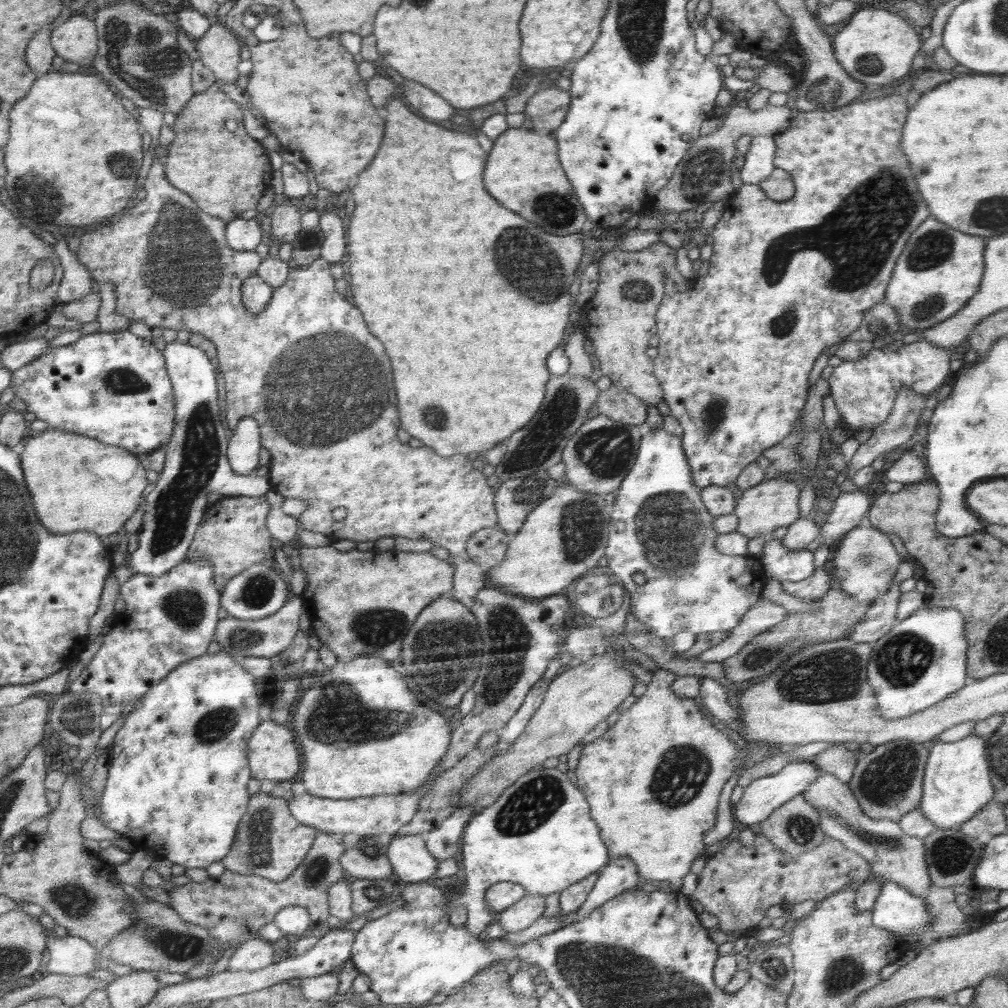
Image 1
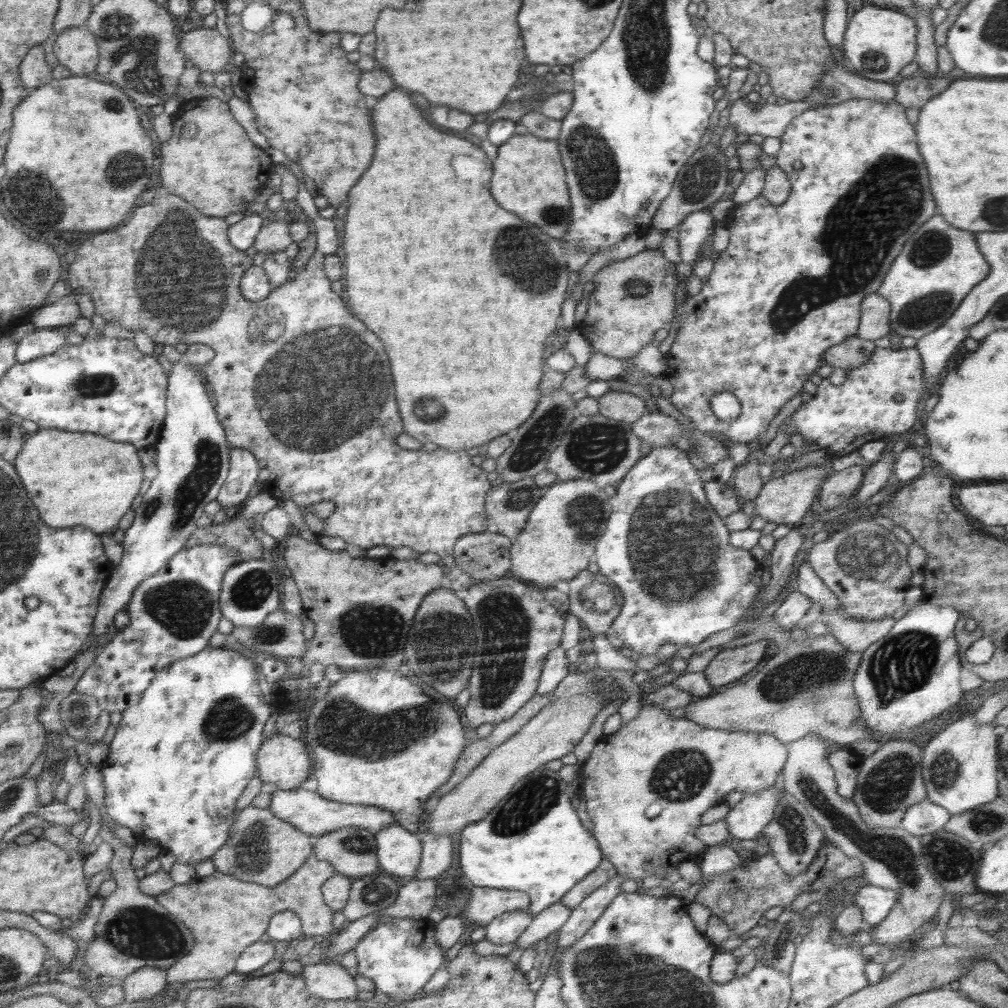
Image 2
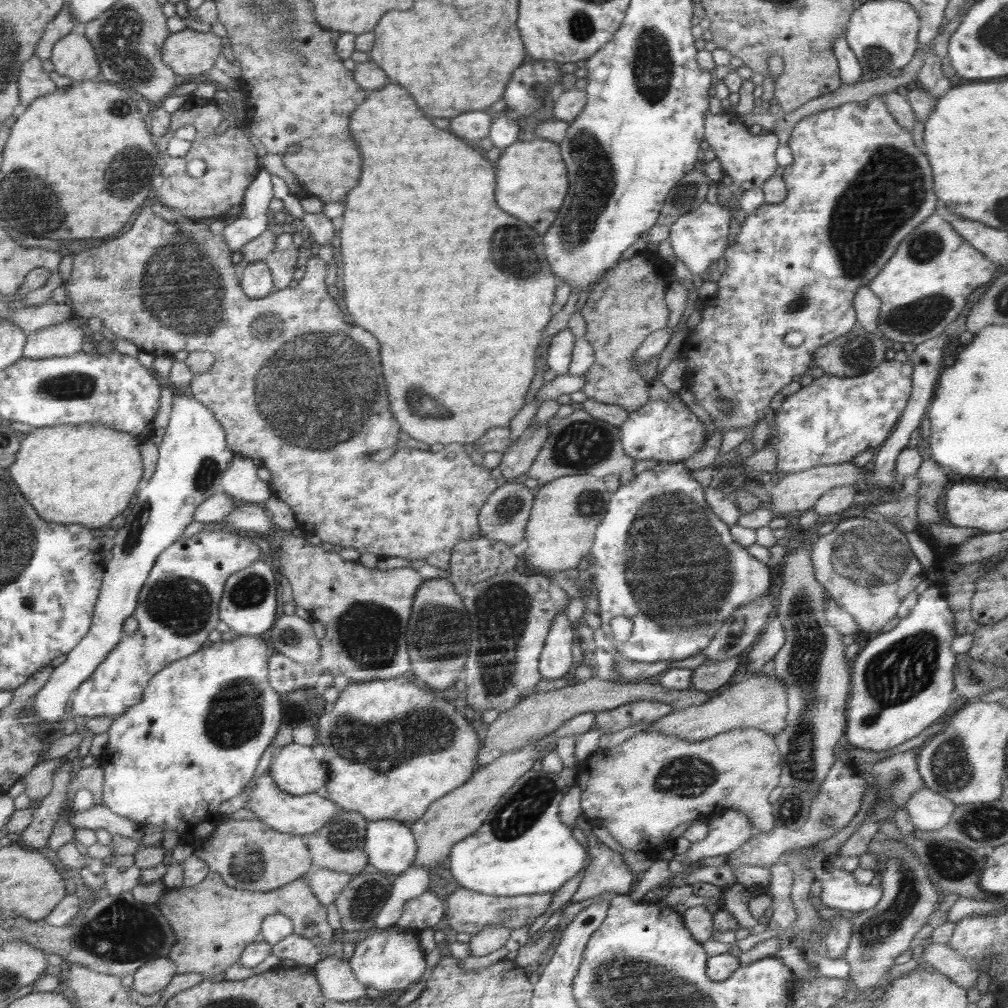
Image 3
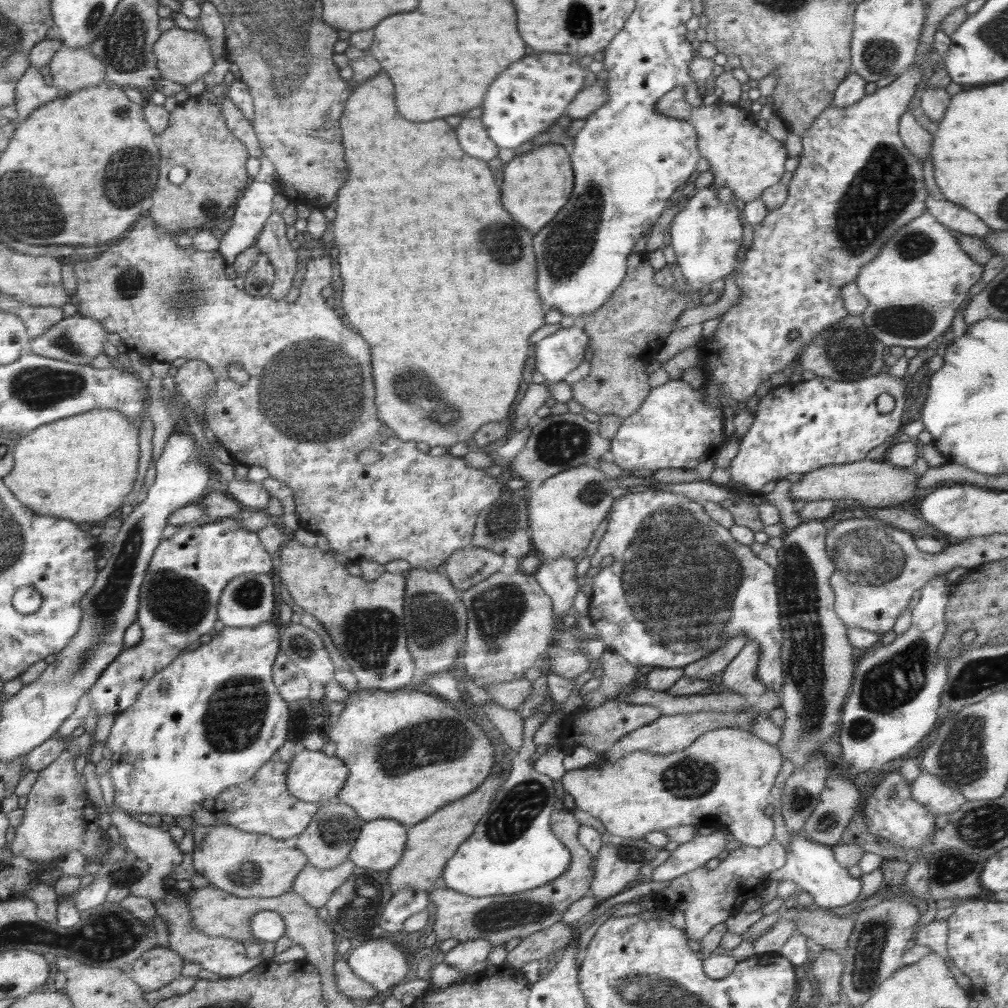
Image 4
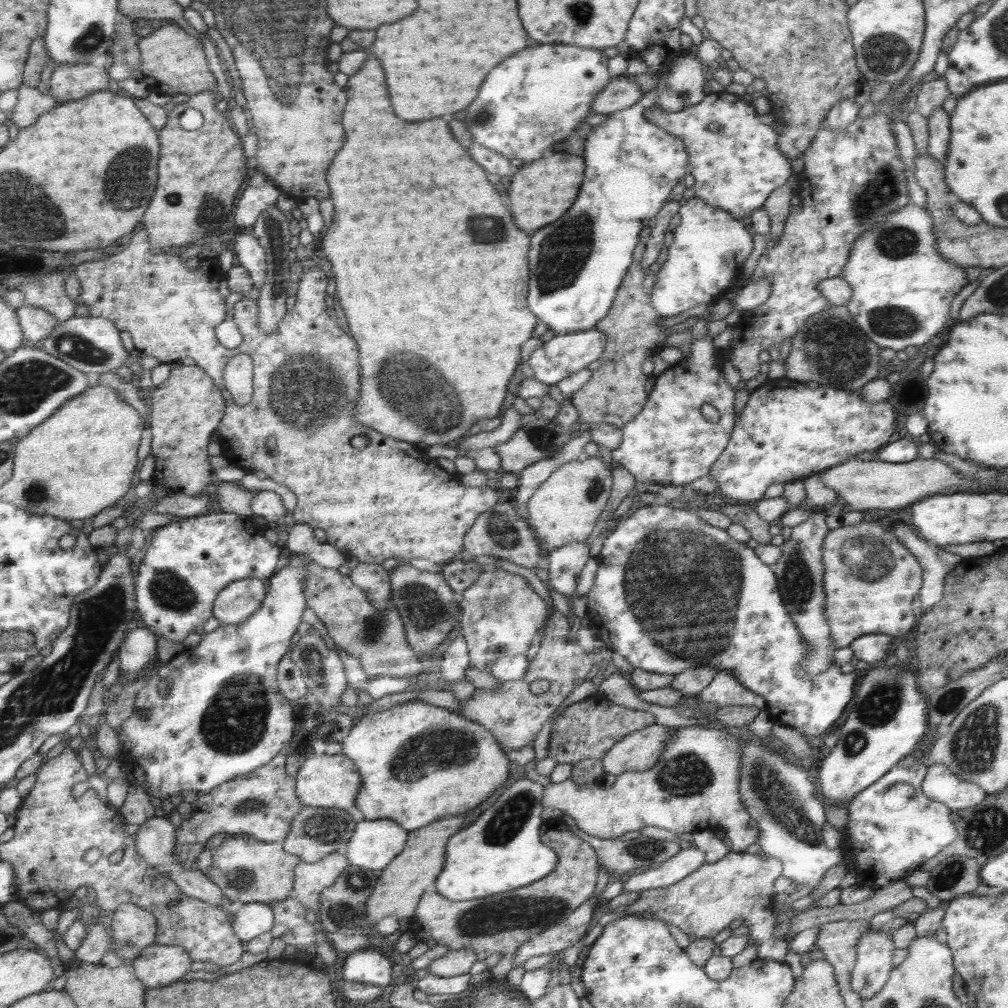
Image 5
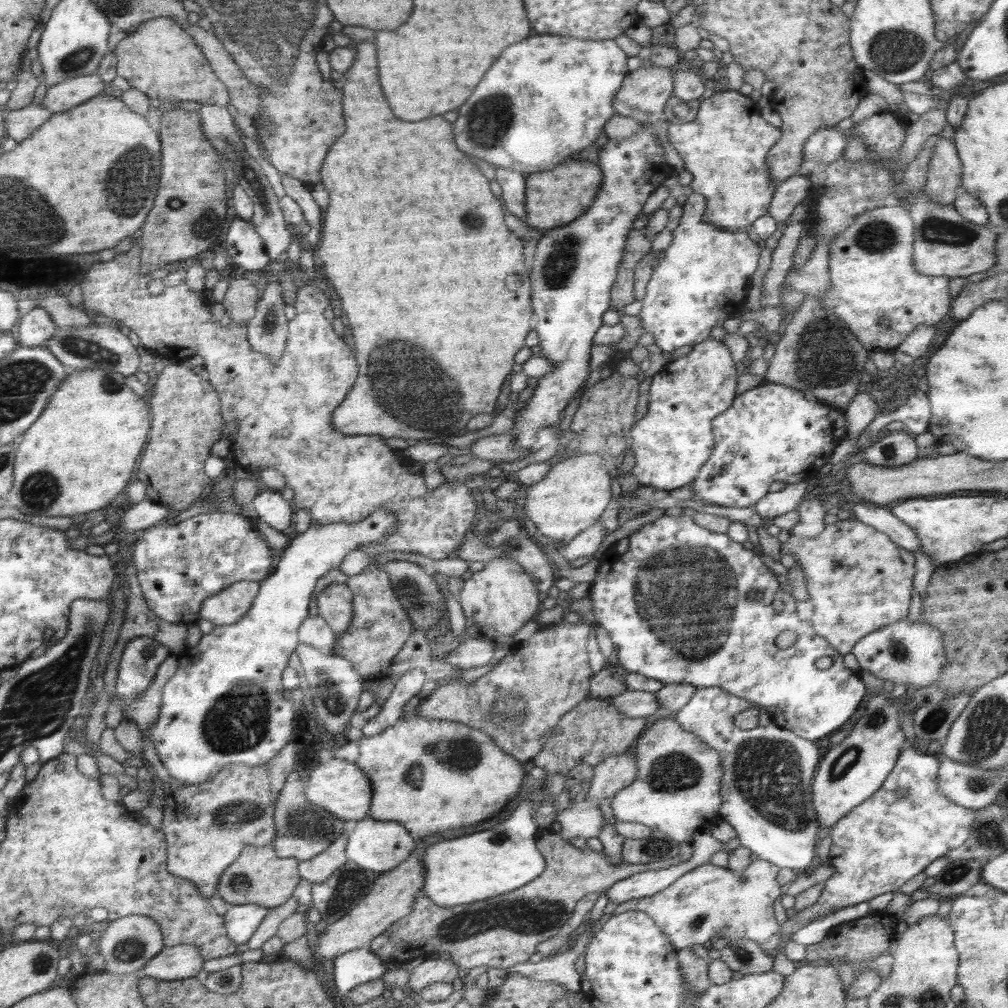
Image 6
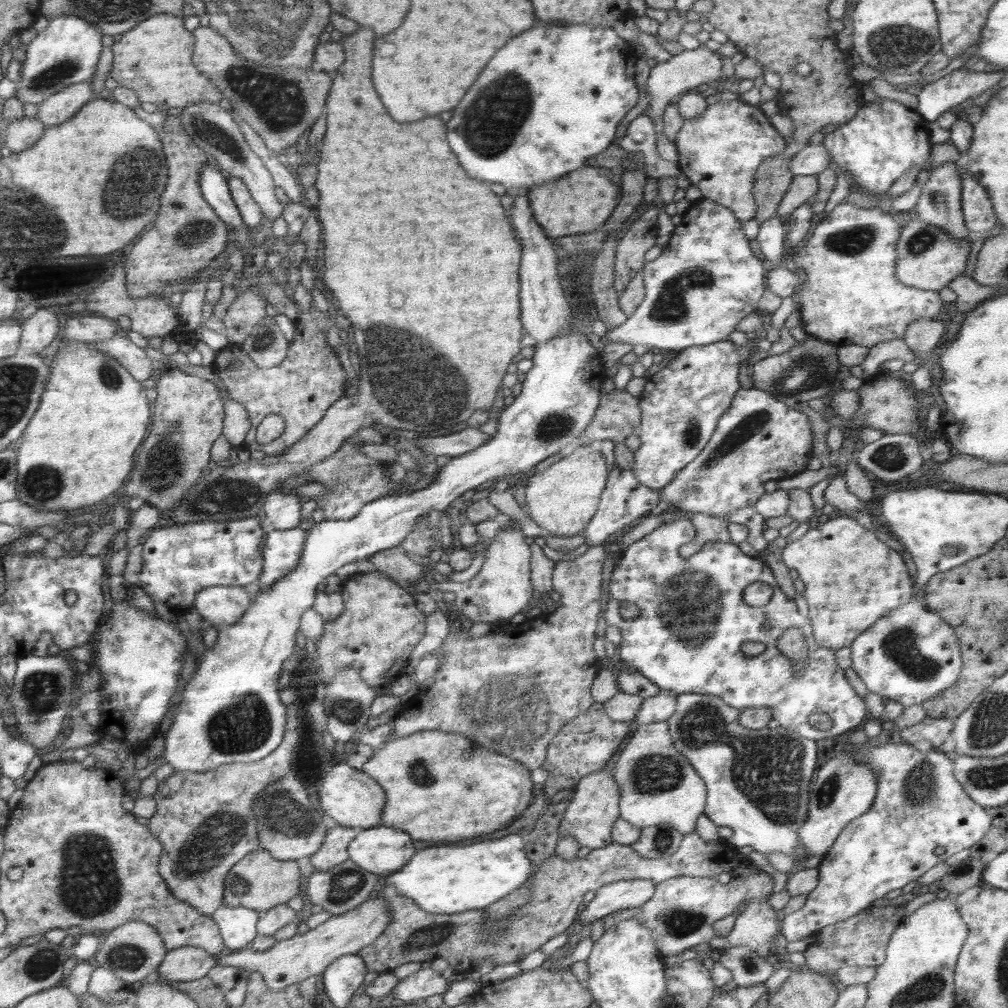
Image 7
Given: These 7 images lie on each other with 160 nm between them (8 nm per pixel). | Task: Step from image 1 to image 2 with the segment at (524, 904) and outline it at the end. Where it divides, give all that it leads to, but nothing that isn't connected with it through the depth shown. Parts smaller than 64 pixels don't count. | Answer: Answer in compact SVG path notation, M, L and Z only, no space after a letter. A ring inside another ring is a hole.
M517 910L496 917L485 926L485 939L492 944L510 944L526 930L534 918L529 910Z

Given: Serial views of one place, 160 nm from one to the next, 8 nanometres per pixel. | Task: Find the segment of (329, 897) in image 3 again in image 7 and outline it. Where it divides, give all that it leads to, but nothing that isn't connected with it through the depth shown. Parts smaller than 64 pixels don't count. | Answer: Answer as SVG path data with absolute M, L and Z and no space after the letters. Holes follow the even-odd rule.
M338 824L330 829L321 849L310 858L312 866L319 871L327 871L330 867L349 860L348 845L354 840L358 831Z

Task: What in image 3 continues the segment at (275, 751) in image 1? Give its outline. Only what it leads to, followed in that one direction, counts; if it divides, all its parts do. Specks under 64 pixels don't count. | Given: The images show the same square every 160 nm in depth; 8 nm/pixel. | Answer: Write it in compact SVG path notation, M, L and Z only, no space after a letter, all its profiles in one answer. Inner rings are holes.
M410 677L350 682L340 692L332 710L328 708L328 712L320 716L314 727L315 745L326 748L330 781L326 778L326 766L320 764L320 760L314 760L312 748L295 743L280 750L268 774L288 794L316 793L325 786L327 799L334 801L342 809L361 813L368 822L395 820L412 828L434 801L465 785L480 768L477 764L478 750L481 750L480 740L466 718L462 718L462 714L454 710L454 703L440 700L438 696L434 696L434 692L424 692L422 688L410 684Z

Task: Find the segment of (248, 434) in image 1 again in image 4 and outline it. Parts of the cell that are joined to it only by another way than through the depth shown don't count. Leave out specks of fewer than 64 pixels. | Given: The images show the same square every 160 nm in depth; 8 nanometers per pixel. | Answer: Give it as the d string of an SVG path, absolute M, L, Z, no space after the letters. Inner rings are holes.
M235 463L233 465L236 479L228 481L228 492L233 495L236 501L239 500L242 502L246 509L265 510L271 499L268 491L264 490L258 482L251 481L250 479L249 481L244 481L242 479L247 476L248 466Z

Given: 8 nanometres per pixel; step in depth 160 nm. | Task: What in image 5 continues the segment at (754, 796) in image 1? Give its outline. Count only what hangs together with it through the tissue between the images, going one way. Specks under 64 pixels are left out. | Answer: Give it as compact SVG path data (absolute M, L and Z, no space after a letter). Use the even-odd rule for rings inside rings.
M684 845L674 857L661 865L637 871L624 883L623 892L643 892L675 885L705 863L706 852Z

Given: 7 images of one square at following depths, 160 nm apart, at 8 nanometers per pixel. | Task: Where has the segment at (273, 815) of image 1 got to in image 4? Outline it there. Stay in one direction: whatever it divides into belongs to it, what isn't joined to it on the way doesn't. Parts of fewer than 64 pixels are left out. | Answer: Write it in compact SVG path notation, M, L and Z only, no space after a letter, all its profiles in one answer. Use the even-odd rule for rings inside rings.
M190 815L175 816L175 824L187 831L190 829L194 837L193 865L196 872L199 872L208 878L209 882L226 893L237 895L238 898L272 898L288 893L293 888L293 882L296 880L298 873L310 864L308 856L298 848L297 837L286 839L272 838L269 834L258 832L246 832L238 830L236 826L230 825L199 825L196 824Z

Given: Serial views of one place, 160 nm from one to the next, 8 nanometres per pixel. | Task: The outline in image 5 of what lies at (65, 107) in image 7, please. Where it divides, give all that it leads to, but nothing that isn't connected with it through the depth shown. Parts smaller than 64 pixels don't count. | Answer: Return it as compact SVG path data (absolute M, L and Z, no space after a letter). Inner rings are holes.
M58 64L55 71L51 75L49 94L53 95L58 104L66 103L80 98L84 98L90 94L105 90L110 82L106 69L94 68L91 64Z

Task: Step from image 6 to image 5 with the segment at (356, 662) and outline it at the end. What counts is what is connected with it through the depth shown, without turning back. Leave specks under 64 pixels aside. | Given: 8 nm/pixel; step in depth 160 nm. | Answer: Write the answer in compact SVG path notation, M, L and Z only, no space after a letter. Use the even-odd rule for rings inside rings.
M358 563L351 570L349 577L358 586L364 588L378 610L389 607L392 596L392 574L381 563Z

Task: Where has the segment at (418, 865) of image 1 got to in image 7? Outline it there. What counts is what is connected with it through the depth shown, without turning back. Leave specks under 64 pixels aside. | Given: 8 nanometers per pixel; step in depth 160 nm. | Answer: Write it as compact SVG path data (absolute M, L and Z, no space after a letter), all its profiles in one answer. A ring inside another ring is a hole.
M378 824L366 830L359 830L348 845L347 852L349 860L382 878L396 873L413 859L414 854L417 854L413 840L414 838L400 827Z

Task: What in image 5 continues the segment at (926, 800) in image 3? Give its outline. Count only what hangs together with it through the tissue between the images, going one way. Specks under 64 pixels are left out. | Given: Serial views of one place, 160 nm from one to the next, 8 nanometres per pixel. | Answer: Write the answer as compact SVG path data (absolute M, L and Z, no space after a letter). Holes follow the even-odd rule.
M933 764L927 768L922 781L922 794L932 800L941 802L950 810L960 810L976 806L987 795L972 782L956 778L946 765Z

